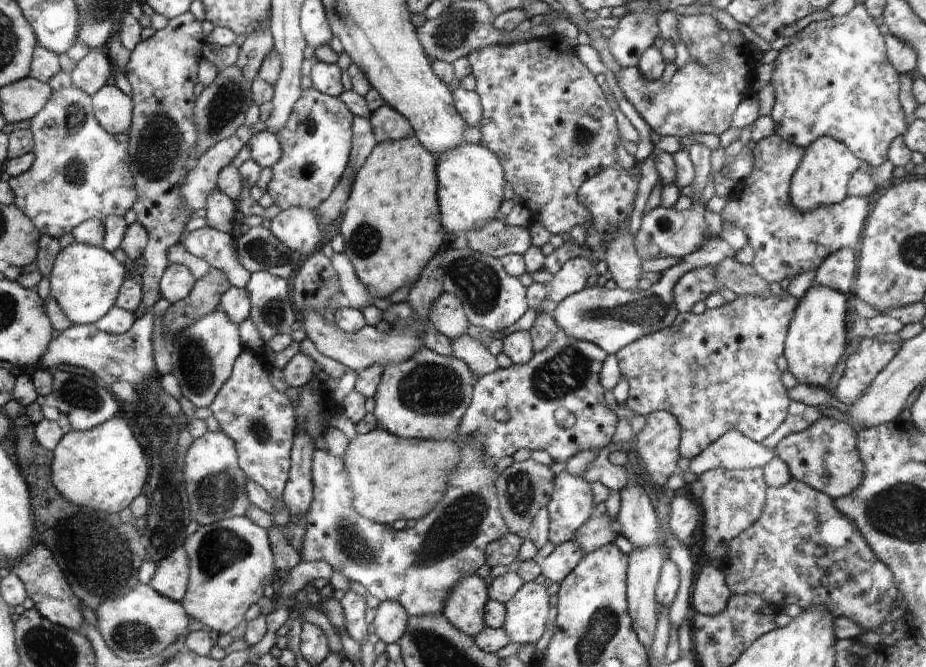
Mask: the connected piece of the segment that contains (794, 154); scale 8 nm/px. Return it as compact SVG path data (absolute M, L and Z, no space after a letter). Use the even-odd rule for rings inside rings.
M773 135L760 140L751 153L754 162L752 173L732 190L731 196L719 214L724 223L740 228L746 235L748 246L752 246L754 250L754 260L750 262L750 266L754 268L756 274L760 274L762 280L766 280L768 284L780 283L785 278L792 279L802 272L817 270L830 254L837 253L838 250L850 248L855 252L858 251L858 232L860 236L864 236L862 228L865 228L866 216L872 212L869 198L851 197L836 205L823 205L817 209L800 211L790 201L789 189L792 174L804 156L804 147L795 146Z

